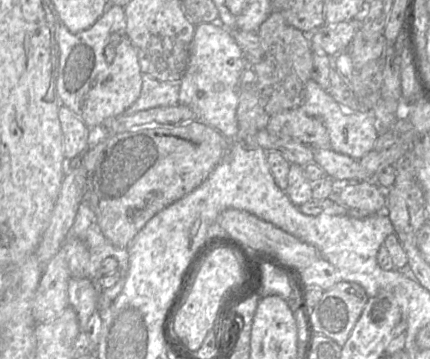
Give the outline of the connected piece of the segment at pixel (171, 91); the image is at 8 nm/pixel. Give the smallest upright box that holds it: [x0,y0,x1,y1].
[124,73,180,114]

